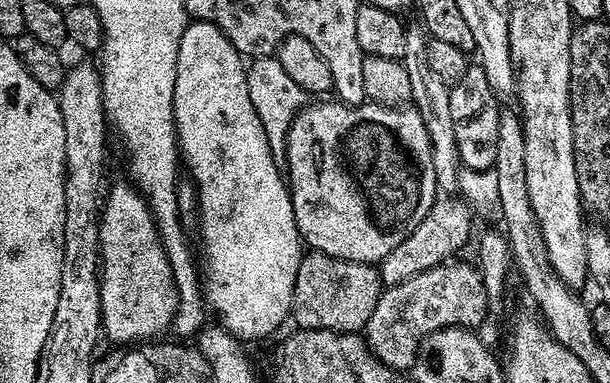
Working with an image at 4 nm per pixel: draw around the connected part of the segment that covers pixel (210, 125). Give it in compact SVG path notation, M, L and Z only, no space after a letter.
M195 20L188 23L187 29L177 50L177 74L175 75L175 89L173 90L173 114L175 115L175 134L177 148L181 153L181 160L187 163L191 171L190 179L197 189L197 217L199 216L199 240L203 243L203 260L207 263L207 280L205 284L205 304L212 313L219 315L218 323L226 328L232 336L238 336L240 341L263 340L271 336L292 315L291 303L295 297L295 279L299 269L299 261L303 259L305 252L301 247L301 237L295 225L295 215L291 205L291 194L285 183L284 173L277 165L277 158L271 152L271 144L267 141L267 135L263 129L261 118L257 110L253 110L253 102L249 98L249 86L247 85L247 68L244 57L229 42L225 33L207 20Z

